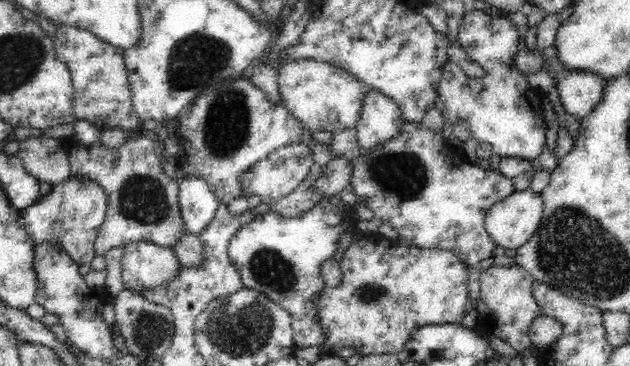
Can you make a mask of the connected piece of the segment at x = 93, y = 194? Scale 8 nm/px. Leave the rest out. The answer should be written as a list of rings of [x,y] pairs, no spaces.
[[[71,177],[65,183],[53,186],[48,194],[41,194],[33,206],[16,210],[16,214],[18,223],[35,246],[45,243],[59,246],[75,263],[85,265],[96,256],[95,239],[104,222],[107,207],[107,194],[97,182]]]

